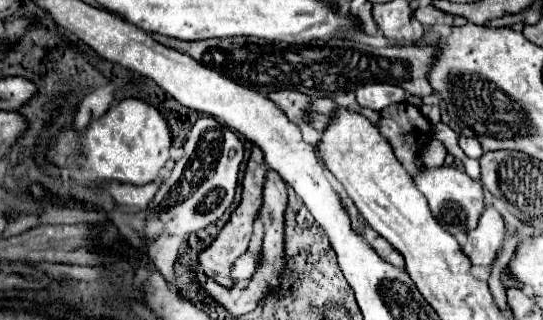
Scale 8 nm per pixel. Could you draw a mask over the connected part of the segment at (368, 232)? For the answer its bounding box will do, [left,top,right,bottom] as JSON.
[363,225,405,267]

